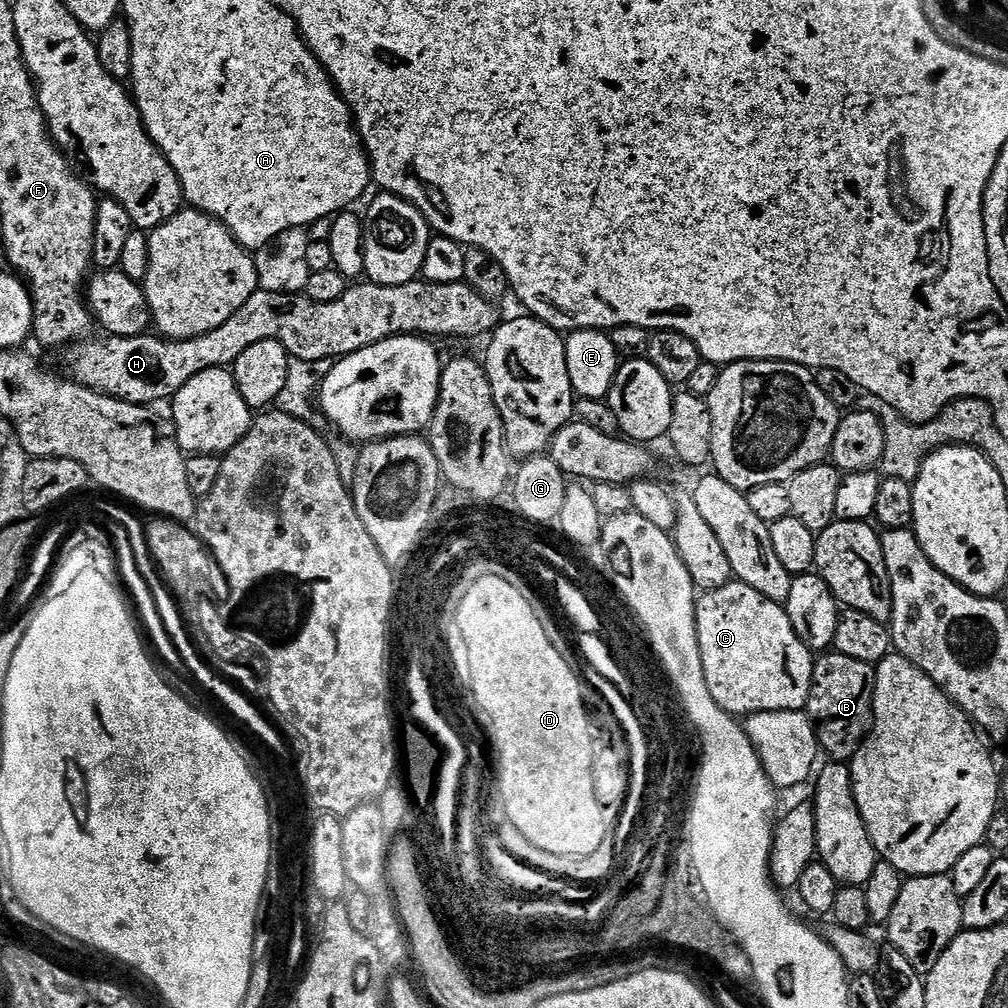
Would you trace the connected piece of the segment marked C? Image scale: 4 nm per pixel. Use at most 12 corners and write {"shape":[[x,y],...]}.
{"shape":[[733,582],[696,601],[710,698],[807,709],[813,649],[785,605]]}

